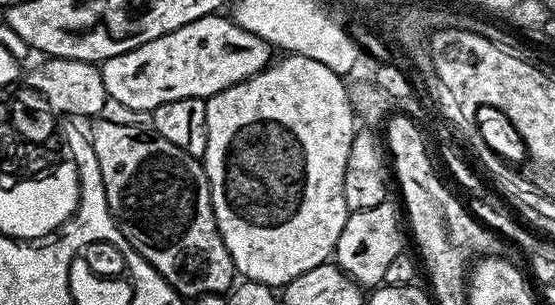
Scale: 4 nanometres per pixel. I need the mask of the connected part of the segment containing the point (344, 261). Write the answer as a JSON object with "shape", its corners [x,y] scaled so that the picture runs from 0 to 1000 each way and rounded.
{"shape":[[[697,652],[676,679],[640,685],[618,731],[604,820],[604,866],[645,938],[679,941],[692,925],[697,875],[712,852],[712,836],[732,813],[730,790],[733,803],[733,777],[726,761],[726,698],[708,652]]]}

